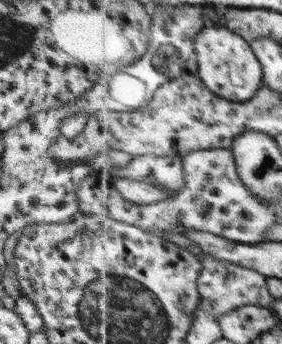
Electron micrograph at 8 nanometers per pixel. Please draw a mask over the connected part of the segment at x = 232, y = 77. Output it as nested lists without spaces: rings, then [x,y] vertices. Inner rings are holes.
[[[210,25],[204,27],[196,37],[196,59],[199,62],[200,76],[207,87],[218,96],[231,100],[235,105],[246,102],[256,96],[264,85],[263,65],[256,56],[252,46],[227,25]]]

